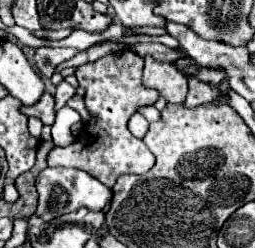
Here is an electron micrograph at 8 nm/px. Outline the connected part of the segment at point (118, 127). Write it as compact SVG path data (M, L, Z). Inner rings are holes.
M133 50L103 56L95 64L79 66L77 80L85 88L85 104L95 122L83 130L83 134L65 148L53 148L49 154L49 166L79 168L95 176L105 186L113 186L121 174L145 174L155 163L147 146L127 130L127 120L141 108L157 102L160 94L143 86L143 58Z

